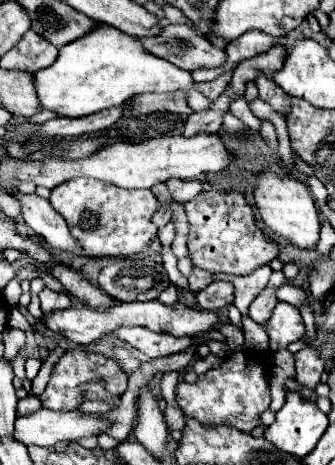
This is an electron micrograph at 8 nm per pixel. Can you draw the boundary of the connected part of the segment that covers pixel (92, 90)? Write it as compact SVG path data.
M103 24L81 40L63 46L49 68L33 74L33 84L41 108L65 118L81 118L99 110L123 106L125 100L143 92L183 90L189 98L191 92L197 92L197 82L189 72L147 54L137 40L121 36L119 30Z

